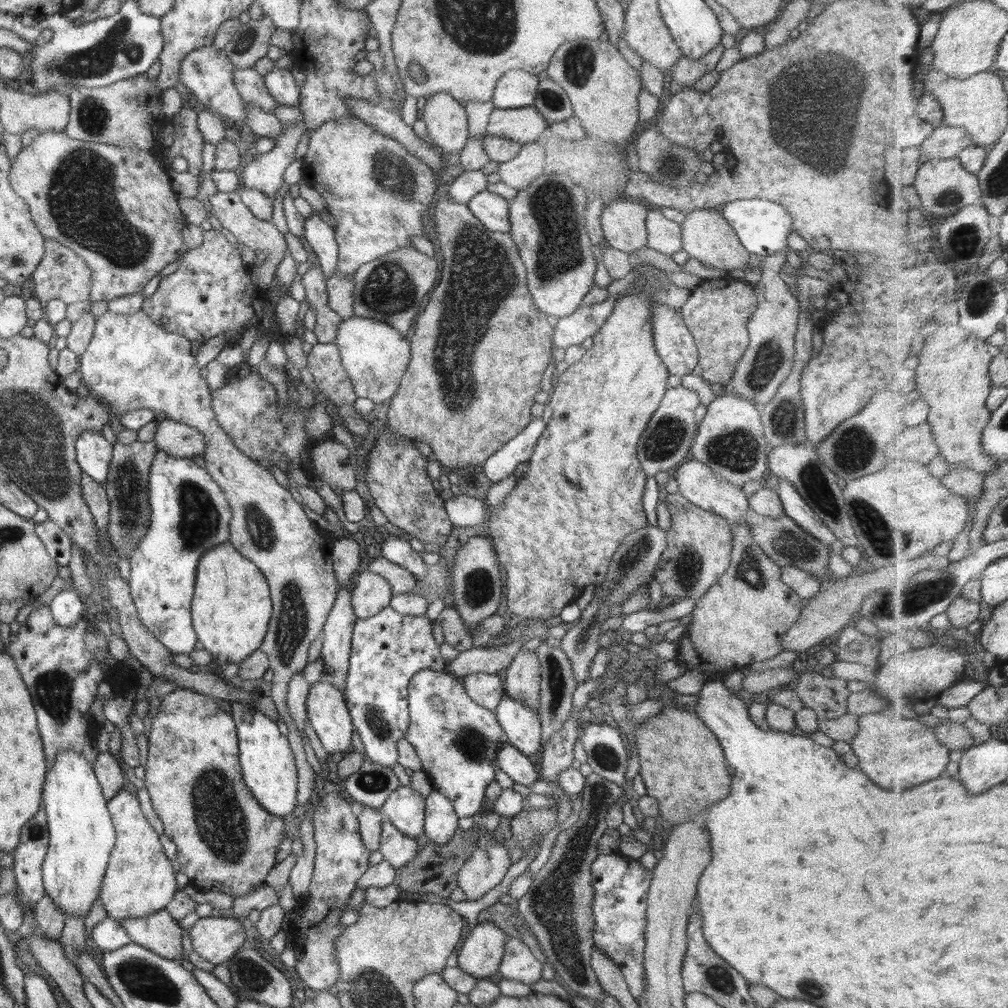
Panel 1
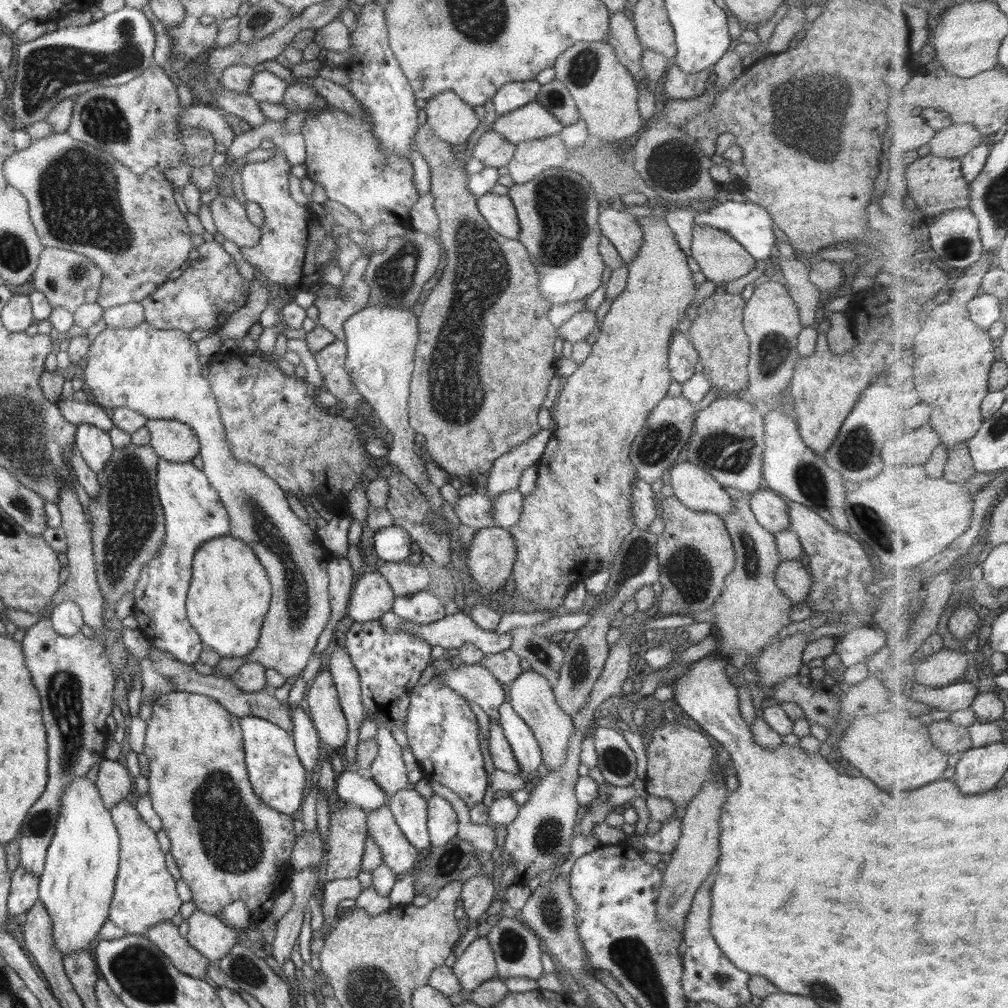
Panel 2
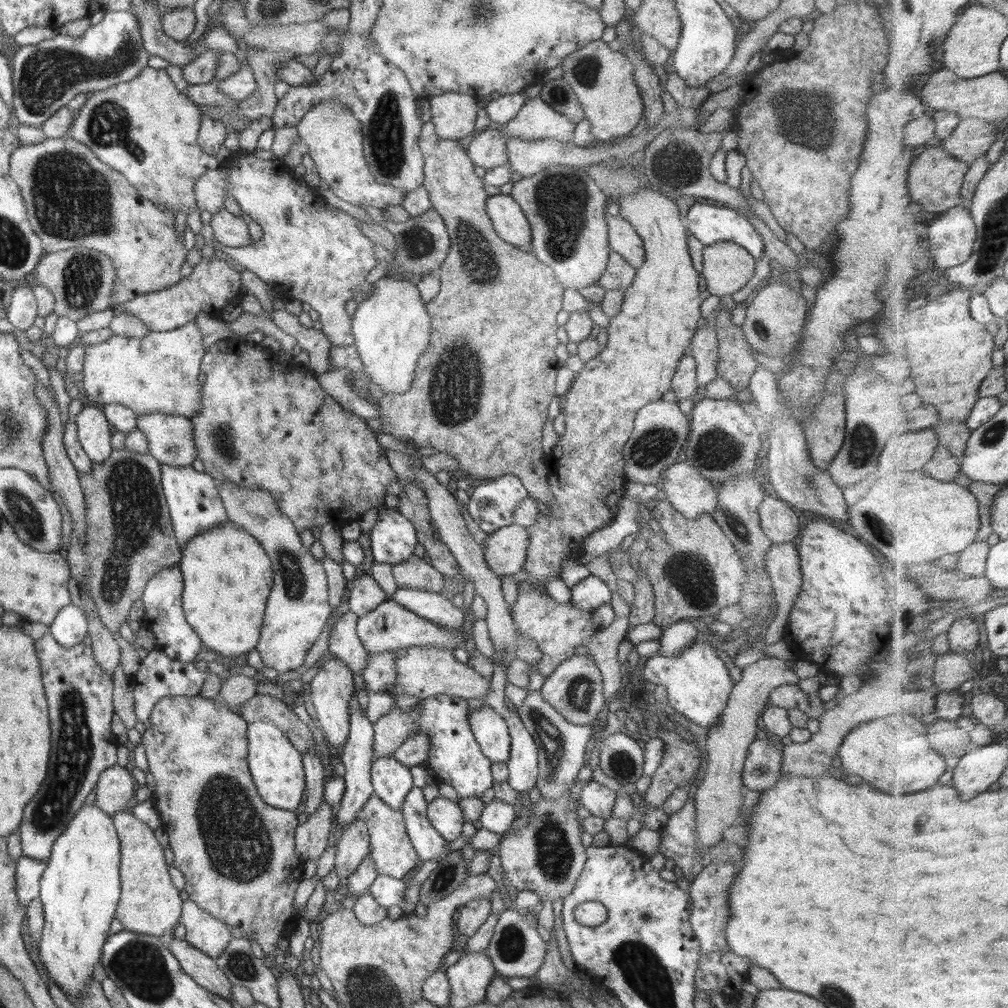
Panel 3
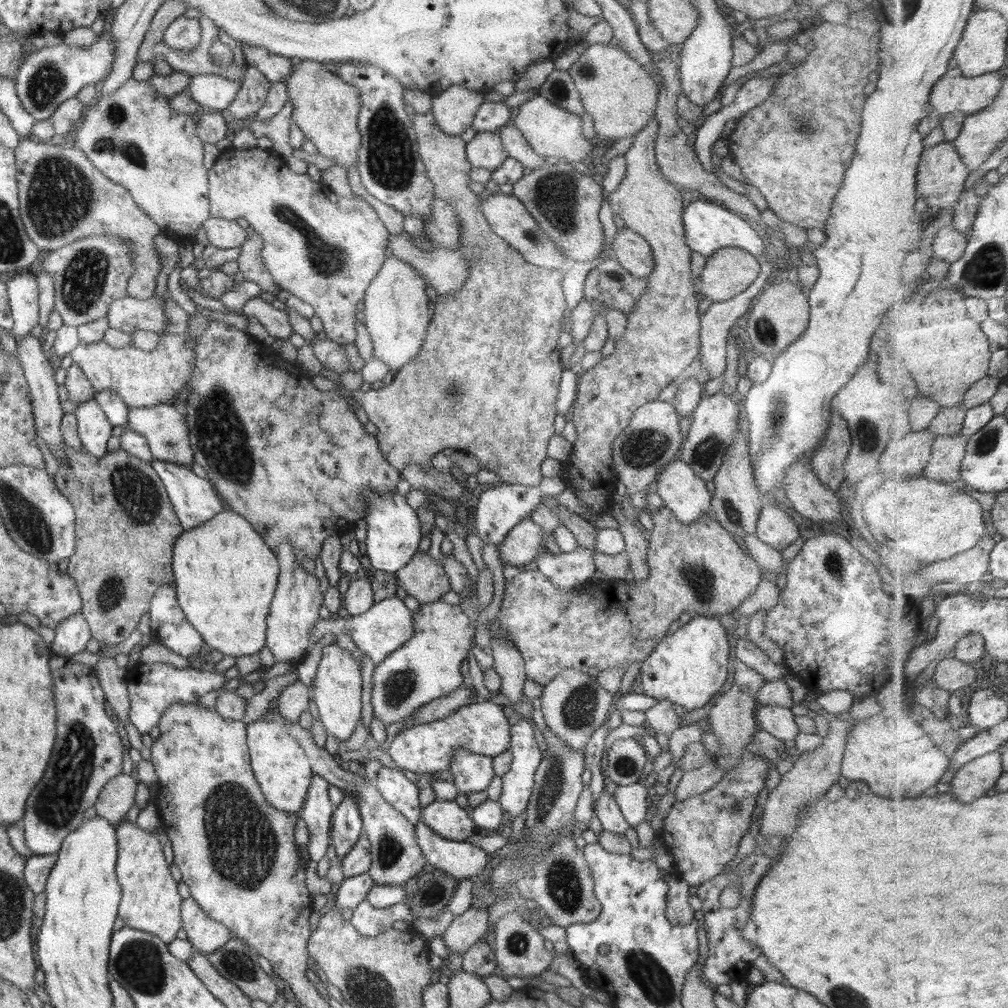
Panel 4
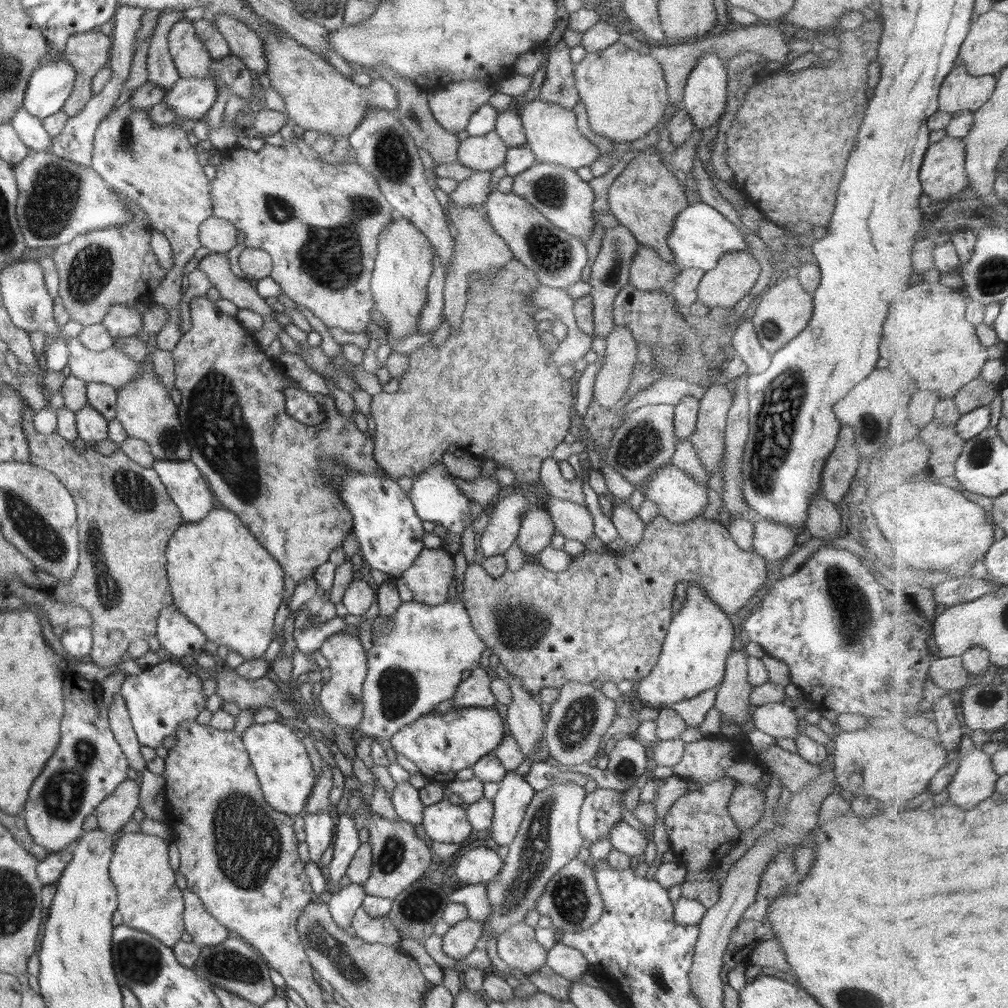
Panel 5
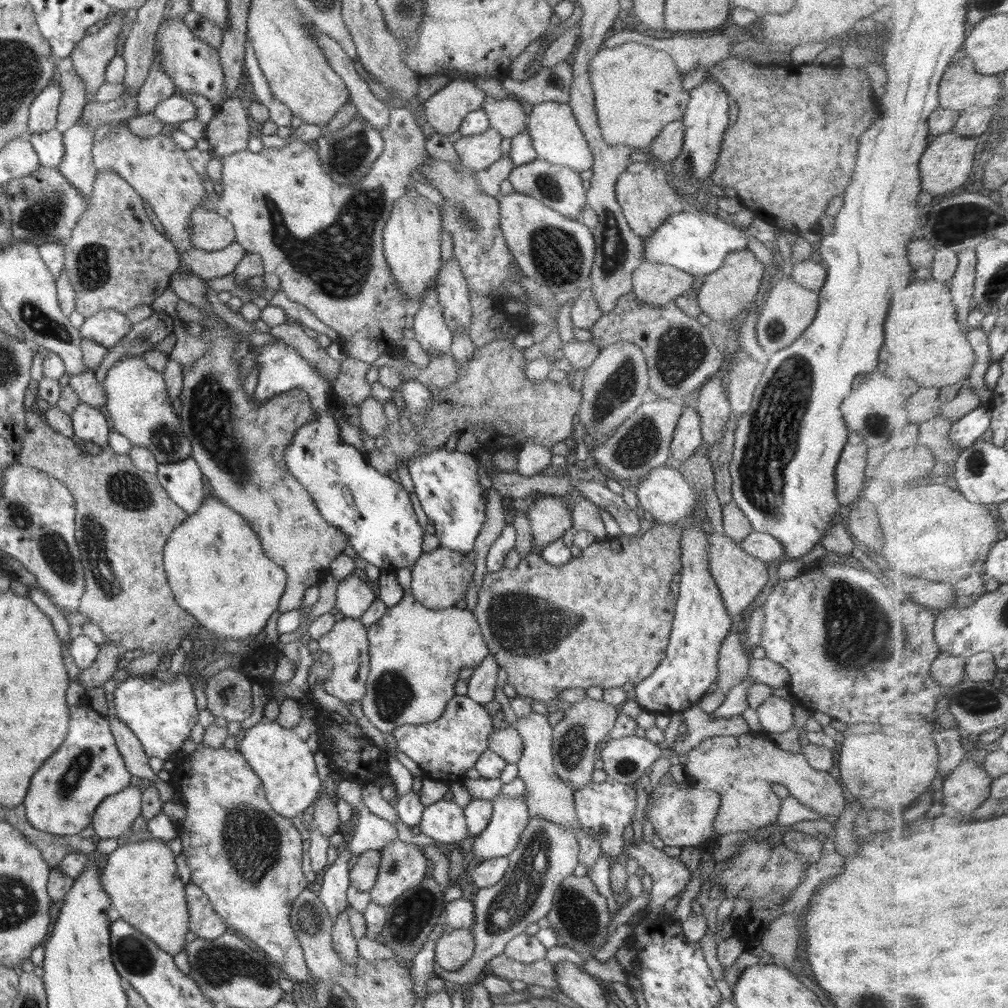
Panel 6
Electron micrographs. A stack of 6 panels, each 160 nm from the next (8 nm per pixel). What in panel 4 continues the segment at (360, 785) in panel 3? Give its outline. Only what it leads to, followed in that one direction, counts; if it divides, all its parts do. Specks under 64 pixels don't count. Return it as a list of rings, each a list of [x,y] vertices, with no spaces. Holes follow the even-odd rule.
[[[346,792],[342,802],[334,809],[329,830],[329,840],[336,856],[344,858],[358,842],[362,832],[363,820],[355,794]]]

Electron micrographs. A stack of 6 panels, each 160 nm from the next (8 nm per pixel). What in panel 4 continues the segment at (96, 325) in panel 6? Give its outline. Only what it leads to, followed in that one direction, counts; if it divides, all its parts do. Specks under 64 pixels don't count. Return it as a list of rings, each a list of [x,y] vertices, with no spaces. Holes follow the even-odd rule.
[[[126,296],[113,300],[106,317],[110,328],[127,333],[135,330],[151,330],[161,335],[167,325],[163,297],[138,300]]]

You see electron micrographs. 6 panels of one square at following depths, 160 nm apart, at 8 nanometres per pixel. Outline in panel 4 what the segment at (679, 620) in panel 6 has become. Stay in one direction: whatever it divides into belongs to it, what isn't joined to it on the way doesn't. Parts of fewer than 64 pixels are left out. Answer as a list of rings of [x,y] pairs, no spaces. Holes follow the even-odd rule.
[[[696,615],[674,634],[665,635],[649,658],[641,663],[640,684],[647,696],[674,702],[690,712],[706,706],[716,694],[719,695],[728,676],[729,662],[726,630],[713,617]]]

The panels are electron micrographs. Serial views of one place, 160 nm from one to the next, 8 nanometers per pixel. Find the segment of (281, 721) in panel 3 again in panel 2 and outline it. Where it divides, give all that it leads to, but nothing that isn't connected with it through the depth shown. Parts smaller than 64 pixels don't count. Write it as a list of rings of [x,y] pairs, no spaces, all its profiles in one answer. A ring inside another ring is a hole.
[[[151,644],[147,658],[151,663],[154,663],[154,666],[164,675],[164,678],[168,678],[168,682],[174,686],[174,691],[208,696],[210,699],[218,701],[230,714],[239,719],[244,716],[258,716],[264,720],[269,720],[272,724],[277,724],[286,731],[293,731],[293,720],[289,707],[283,705],[265,690],[243,692],[232,683],[232,680],[226,680],[224,676],[214,674],[202,675],[194,669],[193,665],[176,660],[169,652],[160,650],[153,644]]]

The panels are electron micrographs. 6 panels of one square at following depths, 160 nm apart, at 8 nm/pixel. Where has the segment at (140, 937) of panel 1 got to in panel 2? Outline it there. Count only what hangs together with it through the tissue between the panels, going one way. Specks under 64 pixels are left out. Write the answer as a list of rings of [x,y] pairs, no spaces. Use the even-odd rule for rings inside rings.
[[[170,920],[155,924],[144,936],[150,939],[180,972],[200,980],[206,978],[209,960],[178,933],[178,927]]]

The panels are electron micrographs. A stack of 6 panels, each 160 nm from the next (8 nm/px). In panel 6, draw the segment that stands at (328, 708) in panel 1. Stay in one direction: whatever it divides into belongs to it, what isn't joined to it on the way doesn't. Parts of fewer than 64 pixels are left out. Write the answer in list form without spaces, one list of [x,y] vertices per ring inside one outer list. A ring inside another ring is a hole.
[[[344,617],[317,641],[320,645],[319,650],[328,652],[328,656],[332,660],[332,673],[321,683],[325,692],[338,698],[348,708],[350,708],[352,702],[361,702],[362,698],[366,696],[366,680],[370,670],[367,628],[358,619]]]

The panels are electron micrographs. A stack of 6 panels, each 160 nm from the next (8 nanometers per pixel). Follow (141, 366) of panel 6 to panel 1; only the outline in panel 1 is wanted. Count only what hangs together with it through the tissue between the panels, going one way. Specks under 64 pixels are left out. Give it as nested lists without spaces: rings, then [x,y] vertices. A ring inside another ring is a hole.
[[[170,419],[154,421],[157,423],[157,429],[153,441],[157,450],[182,458],[193,458],[197,454],[203,454],[206,439],[197,428]]]

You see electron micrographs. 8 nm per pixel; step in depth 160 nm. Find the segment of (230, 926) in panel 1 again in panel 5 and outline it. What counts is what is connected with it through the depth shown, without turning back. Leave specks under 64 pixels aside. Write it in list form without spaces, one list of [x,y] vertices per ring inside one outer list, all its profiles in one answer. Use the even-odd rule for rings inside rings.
[[[186,888],[183,890],[183,901],[185,931],[192,936],[194,943],[202,947],[216,946],[233,935],[205,909],[197,894]]]

